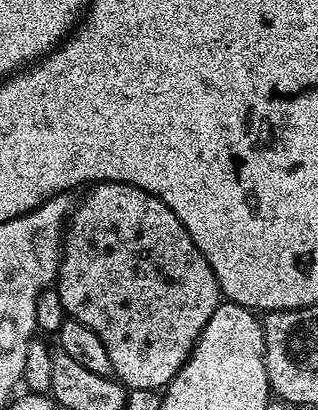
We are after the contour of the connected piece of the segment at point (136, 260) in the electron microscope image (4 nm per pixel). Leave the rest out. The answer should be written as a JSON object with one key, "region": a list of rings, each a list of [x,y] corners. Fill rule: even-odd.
{"region":[[[102,180],[98,184],[91,185],[84,194],[85,196],[80,201],[78,199],[75,201],[62,237],[60,269],[56,271],[54,285],[54,292],[60,295],[58,303],[71,319],[82,322],[82,326],[90,326],[90,330],[94,330],[94,334],[98,334],[102,346],[106,346],[106,354],[110,354],[110,366],[115,379],[119,380],[125,388],[163,389],[172,381],[174,374],[178,374],[181,366],[187,362],[188,356],[196,344],[196,339],[202,334],[206,322],[210,322],[210,314],[214,314],[214,310],[222,302],[218,278],[214,278],[214,270],[210,270],[210,262],[206,262],[202,250],[198,250],[198,246],[194,246],[194,238],[190,238],[190,234],[186,234],[186,226],[182,226],[182,222],[178,222],[174,210],[170,210],[170,206],[166,206],[166,202],[154,198],[154,194],[146,194],[146,190],[138,190],[138,186],[109,180]]]}

